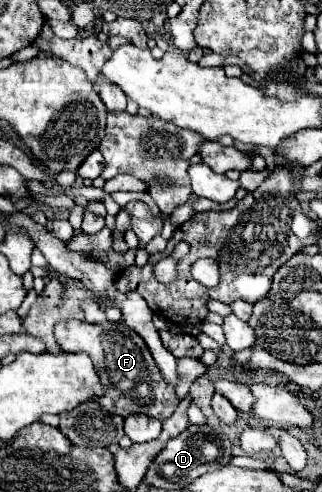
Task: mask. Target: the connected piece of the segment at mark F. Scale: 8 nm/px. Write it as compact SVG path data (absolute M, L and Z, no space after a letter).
M70 320L58 322L54 326L54 336L64 352L84 352L92 358L104 390L102 396L96 396L96 402L104 406L104 410L122 418L128 418L130 414L146 414L160 422L172 416L180 400L174 394L174 388L162 380L148 346L134 330L128 330L128 326L124 326L122 322L88 324Z

